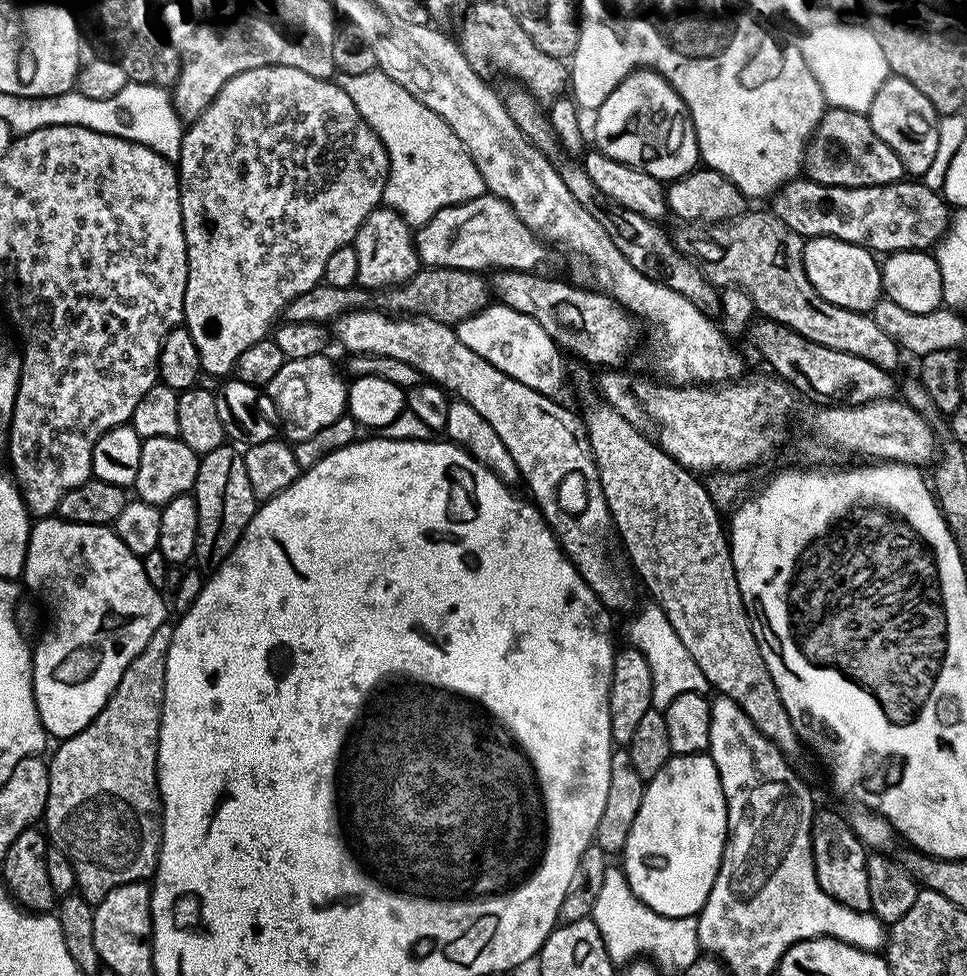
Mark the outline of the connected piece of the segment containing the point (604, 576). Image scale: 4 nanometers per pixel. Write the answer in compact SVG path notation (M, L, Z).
M372 306L359 308L342 314L335 320L334 336L335 339L336 336L340 339L345 353L398 358L398 362L407 362L409 366L414 366L414 370L418 370L425 381L440 385L455 399L474 406L474 410L478 410L478 414L482 414L482 418L490 422L494 434L502 438L502 446L510 450L510 458L514 458L514 466L518 466L520 471L520 480L528 487L527 495L544 515L558 546L566 554L574 570L578 570L580 577L588 583L590 590L594 590L594 594L604 603L609 613L631 613L637 607L638 580L618 551L618 533L612 523L606 498L602 494L602 482L598 478L594 454L590 450L588 431L579 411L571 412L566 405L559 404L559 399L543 396L538 390L530 390L530 386L522 386L522 382L510 378L510 374L502 374L498 366L490 366L490 362L486 362L482 354L474 354L470 346L465 346L453 325L443 324L429 316L413 318L382 312Z

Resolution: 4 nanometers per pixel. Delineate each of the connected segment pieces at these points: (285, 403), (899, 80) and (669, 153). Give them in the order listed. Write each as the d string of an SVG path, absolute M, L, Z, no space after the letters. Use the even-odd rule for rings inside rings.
M321 354L314 358L285 360L282 370L278 370L278 374L274 374L274 378L270 378L266 386L266 392L276 399L285 441L310 438L310 434L322 430L322 426L330 426L334 418L345 415L348 407L348 384L342 372L340 377L339 370L326 357L327 355Z
M889 75L888 79L882 82L882 86L878 86L878 94L874 94L874 102L870 102L866 115L874 134L878 134L878 138L882 138L882 142L886 142L886 146L890 146L894 154L898 154L905 173L912 178L923 178L926 170L930 170L934 154L938 150L940 122L930 98L926 98L926 94L922 94L922 90L917 90L912 83L906 82L906 78Z
M655 70L630 72L595 109L595 151L623 164L643 168L656 180L671 182L697 167L700 148L679 94Z

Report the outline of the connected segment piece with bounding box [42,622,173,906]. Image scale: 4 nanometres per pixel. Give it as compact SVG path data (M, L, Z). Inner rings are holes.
M165 622L158 626L146 646L139 651L138 656L126 666L125 673L122 674L121 681L105 702L104 708L80 733L74 734L68 739L61 739L56 745L56 753L48 760L48 773L50 774L50 794L46 798L46 806L42 817L43 827L50 841L51 847L62 850L66 858L76 871L76 887L79 895L84 897L86 903L93 906L100 904L110 890L114 890L123 884L129 884L135 880L147 881L156 871L156 859L160 853L160 826L162 823L162 809L160 807L160 789L156 786L156 763L158 762L158 738L160 736L160 719L164 709L164 691L166 690L166 662L168 661L168 651L172 645L171 623Z

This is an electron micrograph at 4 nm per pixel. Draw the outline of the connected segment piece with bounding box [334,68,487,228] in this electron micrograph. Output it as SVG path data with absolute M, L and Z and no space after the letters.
M377 68L363 74L336 72L334 79L386 146L389 174L383 203L399 212L409 227L424 225L448 205L461 204L487 193L485 180L465 144L440 115L418 102L404 86Z

